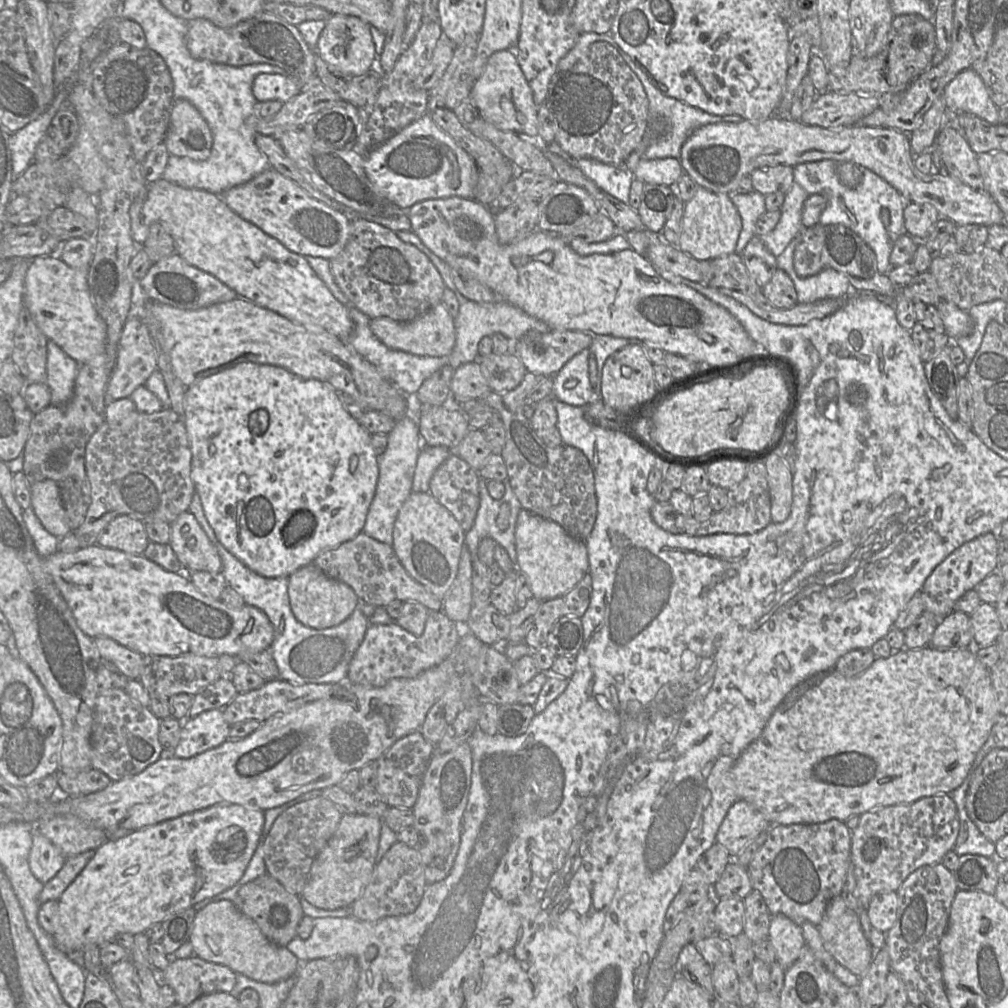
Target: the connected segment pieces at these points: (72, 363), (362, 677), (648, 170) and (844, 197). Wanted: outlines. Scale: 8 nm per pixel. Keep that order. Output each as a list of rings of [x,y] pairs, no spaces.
[[[48,339],[45,383],[51,393],[52,405],[63,405],[72,398],[78,367],[79,364],[74,359],[69,357],[57,344]]]
[[[442,610],[429,611],[420,636],[406,631],[396,622],[387,625],[370,624],[349,663],[346,681],[382,687],[393,678],[414,678],[448,658],[457,648],[458,642],[456,623]]]
[[[641,158],[632,171],[635,179],[645,184],[660,184],[674,187],[684,170],[678,158],[646,159]]]
[[[859,167],[863,172],[863,178],[858,187],[851,189],[843,185],[845,192],[842,192],[840,199],[835,205],[835,221],[827,221],[823,225],[842,224],[856,233],[875,253],[877,268],[880,274],[887,274],[892,268],[889,258],[895,241],[905,233],[904,231],[904,209],[908,203],[903,196],[884,179],[864,167]]]

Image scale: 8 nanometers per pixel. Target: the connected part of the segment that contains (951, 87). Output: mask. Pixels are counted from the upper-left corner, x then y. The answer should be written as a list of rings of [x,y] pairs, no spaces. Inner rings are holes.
[[[967,69],[959,73],[944,89],[946,107],[953,112],[977,116],[992,125],[999,124],[999,108],[991,100],[977,72]]]

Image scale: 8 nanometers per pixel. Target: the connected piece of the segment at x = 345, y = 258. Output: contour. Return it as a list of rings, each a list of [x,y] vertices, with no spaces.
[[[362,218],[350,220],[351,223],[349,229],[349,237],[345,247],[336,257],[329,261],[335,283],[357,309],[367,315],[370,319],[388,317],[396,321],[408,322],[414,320],[415,318],[427,312],[437,304],[441,303],[446,285],[437,268],[422,251],[420,251],[416,246],[410,243],[403,242],[401,239],[398,238],[397,234],[394,231],[376,222],[372,222]]]

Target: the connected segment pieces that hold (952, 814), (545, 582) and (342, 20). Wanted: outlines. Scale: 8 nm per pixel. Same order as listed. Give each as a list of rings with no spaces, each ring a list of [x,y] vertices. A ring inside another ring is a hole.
[[[949,794],[927,796],[911,804],[861,814],[851,836],[851,863],[859,909],[867,908],[877,893],[897,892],[908,875],[919,867],[941,863],[943,857],[953,851],[959,828],[957,807]]]
[[[522,508],[515,526],[518,570],[529,583],[533,597],[547,601],[562,596],[589,573],[589,558],[585,541],[571,536],[558,523]]]
[[[331,14],[315,46],[317,56],[337,70],[351,75],[364,74],[377,65],[378,56],[370,25],[356,16]]]

